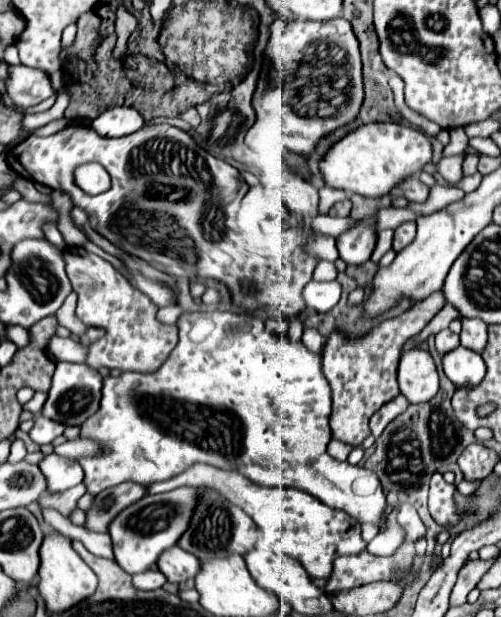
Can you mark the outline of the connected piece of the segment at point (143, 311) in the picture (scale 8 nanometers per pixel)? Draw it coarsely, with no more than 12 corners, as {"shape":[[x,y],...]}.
{"shape":[[63,253],[77,319],[105,335],[87,365],[157,371],[177,331],[105,259]]}

